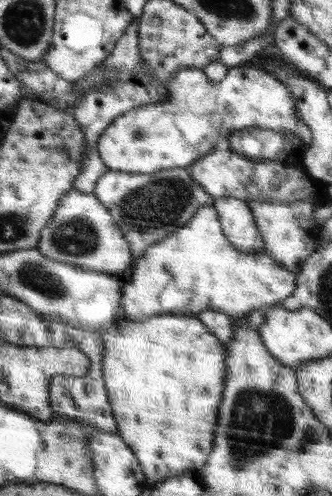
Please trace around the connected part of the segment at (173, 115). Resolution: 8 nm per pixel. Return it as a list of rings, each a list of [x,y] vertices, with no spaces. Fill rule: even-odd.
[[[241,63],[228,68],[220,82],[210,82],[207,71],[197,68],[181,68],[166,84],[166,98],[158,104],[149,104],[125,113],[106,130],[96,143],[99,158],[111,171],[129,171],[130,173],[151,174],[163,169],[189,167],[199,158],[208,156],[218,148],[218,144],[227,140],[237,130],[269,129],[276,132],[288,132],[299,137],[309,148],[313,136],[302,122],[292,92],[279,79],[266,74],[262,69],[251,68]]]

